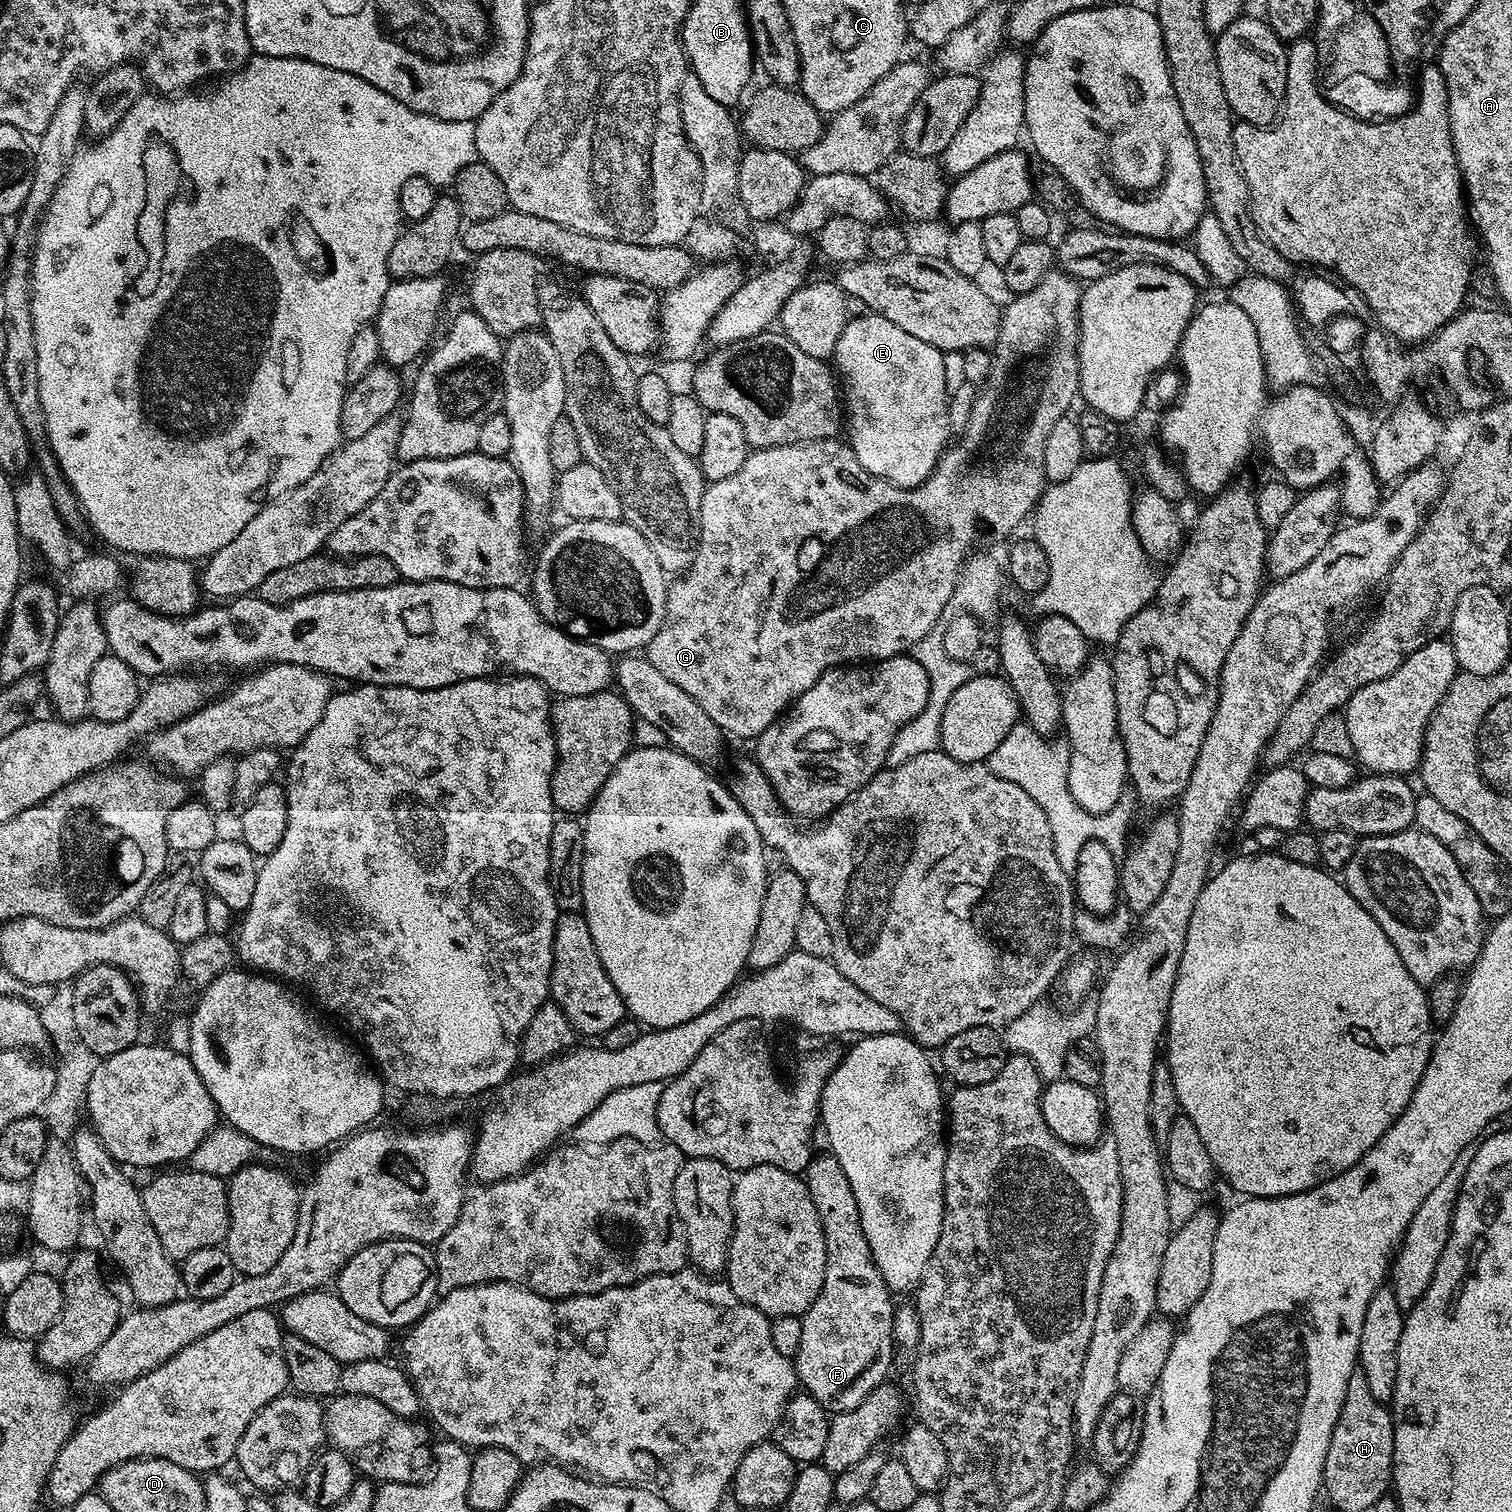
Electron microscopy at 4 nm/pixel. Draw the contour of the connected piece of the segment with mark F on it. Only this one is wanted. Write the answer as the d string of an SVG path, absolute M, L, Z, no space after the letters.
M831 1154L813 1155L806 1169L806 1183L810 1190L810 1198L814 1198L814 1207L818 1209L820 1221L822 1222L822 1230L826 1238L826 1278L822 1282L822 1290L818 1294L818 1298L807 1309L802 1317L802 1339L799 1346L798 1354L794 1358L796 1366L797 1381L801 1387L810 1394L815 1400L821 1403L822 1407L834 1412L848 1411L858 1407L870 1393L887 1379L887 1372L892 1362L892 1352L895 1353L895 1340L893 1338L893 1314L895 1312L895 1303L892 1304L893 1297L890 1295L886 1282L882 1278L882 1274L878 1270L878 1266L873 1262L870 1254L870 1246L866 1242L866 1234L862 1230L862 1222L858 1214L858 1202L854 1202L854 1190L850 1190L850 1178L846 1178L846 1170L842 1170L842 1166L838 1162L838 1158Z

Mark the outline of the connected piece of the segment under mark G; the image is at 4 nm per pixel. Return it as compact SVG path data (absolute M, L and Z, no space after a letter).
M1053 270L1053 271L1050 271L1050 272L1048 272L1048 273L1047 273L1047 274L1046 274L1046 278L1042 278L1042 282L1038 282L1038 286L1034 286L1034 290L1026 290L1026 294L1022 294L1022 295L1021 295L1021 296L1018 296L1018 295L1013 295L1013 296L1012 296L1012 297L1011 297L1011 299L1012 299L1012 301L1010 301L1010 302L1009 302L1009 304L1008 304L1008 309L1007 309L1007 308L1006 308L1006 307L1005 307L1005 308L1004 308L1004 309L1003 309L1003 312L1002 312L1002 315L1001 315L1001 317L1000 317L1000 333L999 333L999 334L998 334L998 338L997 338L997 339L996 339L996 342L995 342L995 344L993 344L993 345L992 345L992 347L991 347L991 349L990 349L990 351L991 351L991 354L992 354L992 365L991 365L991 366L990 366L990 370L989 370L989 371L988 371L988 377L987 377L987 378L986 378L986 379L984 379L984 382L983 382L983 384L981 384L981 385L979 385L979 388L978 388L978 391L977 391L977 392L980 392L980 393L978 393L978 394L977 394L977 396L976 396L976 401L974 401L974 402L973 402L973 404L972 404L972 409L970 409L970 410L969 410L969 412L968 412L968 425L966 425L966 426L965 426L965 428L964 428L964 433L962 433L962 434L961 434L961 436L960 436L960 444L956 444L956 443L953 443L953 444L952 444L952 445L951 445L951 447L949 447L949 448L948 448L948 449L947 449L947 451L945 451L945 453L944 453L944 455L943 455L943 456L941 456L941 458L940 458L940 461L939 461L939 462L937 462L937 464L936 464L936 468L935 468L935 470L934 470L934 471L933 471L933 472L932 472L932 473L931 473L931 474L929 474L929 476L928 476L928 477L926 477L926 478L925 478L925 479L924 479L924 481L922 481L922 483L920 483L920 485L919 485L919 486L917 486L917 488L899 488L899 486L897 486L897 485L896 485L896 484L891 484L891 482L889 482L889 480L883 480L883 479L882 479L882 478L878 478L878 477L877 477L877 476L875 476L875 475L874 475L874 474L870 474L870 473L869 473L869 472L867 472L867 471L866 471L866 469L865 469L865 468L864 468L864 467L863 467L863 466L862 466L862 462L858 462L858 458L857 458L857 457L856 457L856 455L855 455L855 454L854 454L854 450L853 450L853 449L852 449L852 446L851 446L851 444L849 444L849 443L847 443L847 442L845 442L845 441L844 441L844 440L843 440L843 439L840 439L840 438L833 438L833 439L831 439L831 440L812 440L812 441L811 441L811 442L809 442L809 443L808 443L808 444L787 444L787 445L786 445L786 446L774 446L774 447L773 447L773 448L757 448L757 449L755 449L755 450L752 450L752 451L749 451L749 453L748 453L748 457L747 457L747 458L746 458L746 462L742 462L742 467L741 467L741 468L739 468L739 470L737 470L737 472L736 472L736 473L734 473L734 474L730 474L730 478L718 478L718 479L717 479L717 480L713 480L713 481L711 481L711 483L709 483L709 484L708 484L708 485L707 485L707 487L705 487L705 489L704 489L704 493L703 493L703 494L702 494L702 506L701 506L701 507L700 507L700 538L699 538L699 541L698 541L698 543L697 543L697 545L696 545L696 557L695 557L695 558L694 558L694 562L693 562L693 563L692 563L692 564L691 564L691 566L689 566L689 567L688 567L688 569L686 569L686 571L685 571L685 572L683 572L683 573L682 573L682 574L680 574L680 575L677 575L677 576L676 576L676 577L675 577L675 579L673 579L673 580L672 580L672 581L671 581L671 583L669 583L669 586L668 586L668 597L667 597L667 598L666 598L666 614L665 614L665 615L664 615L664 624L663 624L663 625L662 625L662 626L661 626L661 628L660 628L660 629L659 629L659 630L658 630L658 634L654 634L654 638L653 638L653 639L652 639L652 641L650 641L650 642L649 642L649 643L648 643L648 647L647 647L647 649L646 649L646 655L647 655L647 657L648 657L648 661L650 661L650 663L652 663L652 664L653 664L653 666L655 666L655 668L656 668L656 669L658 669L658 671L660 671L660 672L661 672L661 673L662 673L662 675L663 675L663 676L665 676L665 677L666 677L666 678L670 678L670 682L674 682L674 686L678 686L678 687L679 687L679 688L680 688L680 689L681 689L681 690L686 690L686 694L690 694L690 698L694 698L694 702L698 702L698 706L702 706L702 710L706 710L706 714L710 714L710 718L711 718L711 719L712 719L712 721L714 721L714 722L715 722L715 724L716 724L716 725L717 725L717 726L718 726L718 727L719 727L719 728L720 728L720 730L721 730L721 732L723 732L723 733L725 733L725 734L727 734L727 735L728 735L728 736L729 736L729 737L732 737L732 736L737 736L737 738L738 738L738 739L740 739L740 740L748 740L748 739L750 739L750 740L749 740L749 741L751 741L751 740L752 740L752 739L753 739L753 738L758 738L758 737L759 737L759 736L761 736L761 734L762 734L762 733L764 733L764 732L765 732L765 731L766 731L766 730L767 730L767 728L768 728L768 727L770 727L770 725L772 725L772 724L773 724L773 723L774 723L774 722L775 722L775 720L779 720L779 719L780 719L780 717L781 717L781 715L782 715L782 713L783 713L783 712L784 712L784 711L785 711L785 709L787 709L787 708L788 708L788 707L789 707L789 706L791 706L791 705L793 705L793 704L795 704L795 702L796 702L796 699L798 699L798 698L799 698L799 696L801 696L801 695L802 695L802 694L806 694L806 690L810 690L810 686L814 686L814 682L818 682L818 678L819 678L819 677L820 677L820 675L821 675L821 674L822 674L822 673L823 673L823 672L829 672L829 671L830 671L830 670L831 670L831 669L832 669L832 668L838 668L838 667L841 667L841 666L852 666L852 665L855 665L855 664L856 664L856 663L857 663L857 662L875 662L875 661L877 661L877 660L889 660L889 659L890 659L890 658L891 658L891 656L903 656L903 655L905 655L905 654L908 654L908 653L911 653L911 652L912 652L912 651L913 651L913 649L915 649L915 647L916 647L916 645L917 645L917 644L919 644L919 643L920 643L920 641L921 641L921 640L924 640L924 639L926 639L926 637L927 637L927 636L930 636L930 635L933 635L933 632L934 632L934 629L935 629L935 628L932 628L932 627L934 627L934 626L935 626L935 624L936 624L936 623L938 623L938 624L937 624L937 625L939 625L939 624L940 624L940 623L941 623L941 620L940 620L940 615L942 615L942 614L943 614L943 612L944 612L944 611L946 611L946 610L947 610L947 608L948 608L948 603L950 603L950 602L951 602L951 600L954 600L954 597L955 597L955 596L956 596L956 595L957 595L957 592L958 592L958 585L959 585L959 582L960 582L960 577L961 577L961 575L962 575L962 569L963 569L963 568L964 568L964 567L965 567L965 564L966 564L966 559L965 559L965 560L964 560L964 555L966 555L966 554L967 554L967 552L968 552L968 548L972 548L972 547L974 547L974 546L975 546L975 544L980 544L980 543L982 543L982 542L983 542L983 540L988 540L988 539L990 539L990 538L991 538L991 536L1008 536L1008 535L1009 535L1009 536L1008 536L1008 537L1011 537L1011 536L1012 536L1012 535L1013 535L1013 533L1012 533L1012 534L1011 534L1011 532L1012 532L1012 531L1014 531L1014 530L1015 530L1015 528L1016 528L1016 527L1018 527L1018 526L1019 526L1019 524L1020 524L1020 523L1022 523L1022 522L1023 522L1023 520L1024 520L1024 519L1026 519L1026 518L1027 518L1027 516L1028 516L1028 519L1029 519L1029 517L1031 517L1031 516L1032 516L1032 515L1033 515L1033 512L1034 512L1034 509L1035 509L1035 508L1036 508L1036 507L1037 507L1037 505L1039 505L1039 503L1040 503L1040 498L1041 498L1041 496L1043 496L1043 495L1044 495L1044 489L1045 489L1045 487L1046 487L1046 481L1045 481L1045 478L1044 478L1044 467L1043 467L1043 466L1042 466L1042 450L1046 450L1046 438L1047 438L1047 436L1048 436L1048 435L1050 435L1050 430L1051 430L1051 428L1053 428L1053 426L1054 426L1054 422L1058 422L1058 421L1059 421L1059 420L1061 420L1061 418L1062 418L1062 417L1064 417L1064 416L1066 416L1066 415L1069 415L1069 412L1070 412L1070 409L1068 409L1068 407L1070 407L1070 406L1071 406L1071 404L1072 404L1072 403L1074 403L1074 402L1075 402L1075 403L1077 403L1077 400L1078 400L1078 397L1079 397L1079 394L1080 394L1080 367L1079 367L1079 366L1078 366L1078 342L1079 342L1079 341L1080 341L1080 296L1081 296L1081 293L1082 293L1082 284L1081 284L1081 281L1078 281L1078 280L1075 280L1075 278L1073 278L1073 277L1072 277L1072 276L1070 276L1070 275L1068 275L1068 273L1066 273L1066 272L1062 272L1062 271L1059 271L1059 270Z

